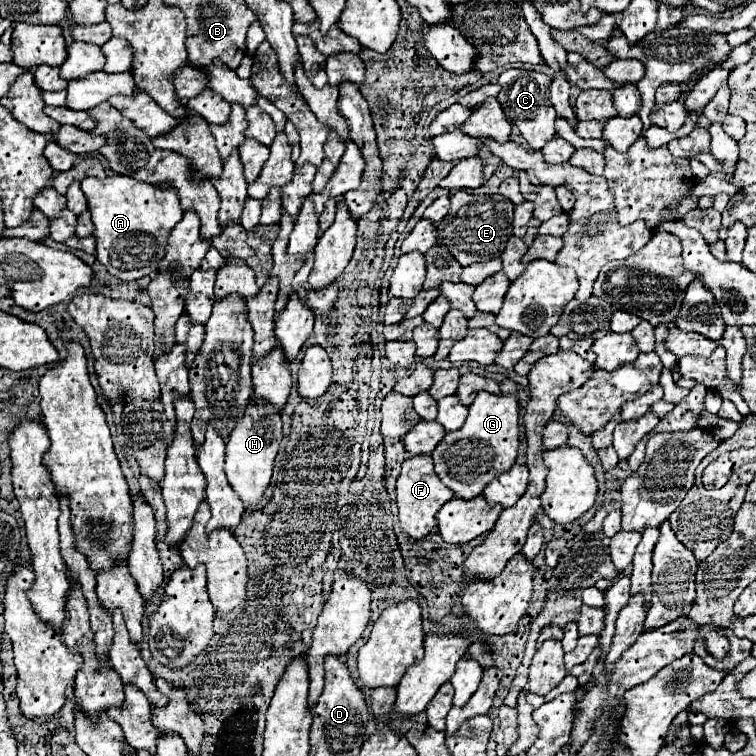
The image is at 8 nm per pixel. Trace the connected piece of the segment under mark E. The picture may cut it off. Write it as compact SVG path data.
M459 190L451 196L451 210L443 222L437 224L437 244L445 246L461 266L487 262L499 258L513 236L513 204L501 194L471 194Z

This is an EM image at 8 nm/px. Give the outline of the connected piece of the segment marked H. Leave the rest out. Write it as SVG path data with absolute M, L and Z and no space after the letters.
M249 400L243 418L231 430L225 440L225 474L233 490L241 496L245 506L257 504L271 482L273 474L273 460L279 450L281 442L281 414L269 402L255 402Z

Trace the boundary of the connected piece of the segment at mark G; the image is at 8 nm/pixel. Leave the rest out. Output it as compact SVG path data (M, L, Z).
M479 392L475 402L469 406L469 416L465 424L455 430L447 432L439 446L433 450L435 472L449 486L457 498L471 500L483 492L483 488L497 478L499 474L507 472L517 458L519 450L519 400L513 394L489 394Z

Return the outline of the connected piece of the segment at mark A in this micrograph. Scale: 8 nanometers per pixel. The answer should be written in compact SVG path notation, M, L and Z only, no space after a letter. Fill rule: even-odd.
M119 174L107 176L105 180L93 176L85 178L81 182L81 190L87 198L87 208L95 224L95 258L107 268L107 272L123 282L155 274L165 256L169 232L183 218L177 190L137 182L135 178Z

